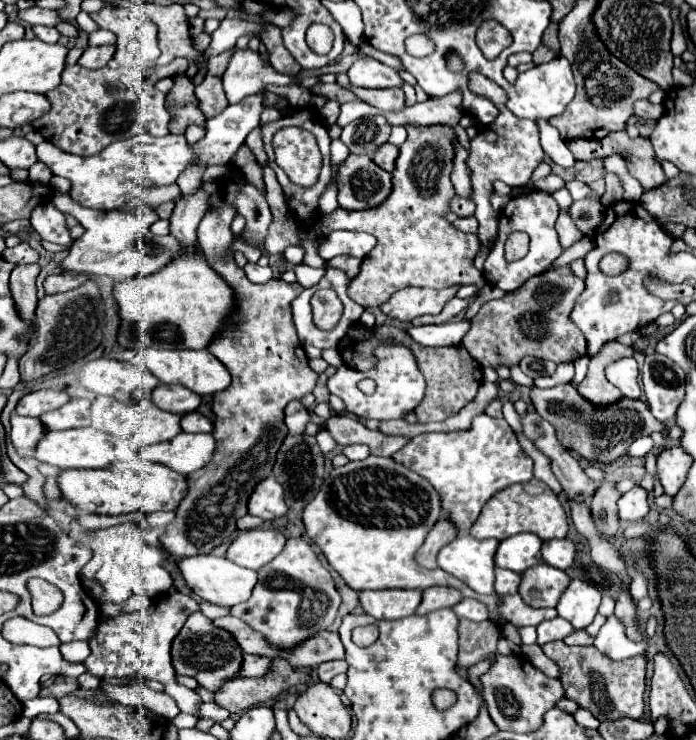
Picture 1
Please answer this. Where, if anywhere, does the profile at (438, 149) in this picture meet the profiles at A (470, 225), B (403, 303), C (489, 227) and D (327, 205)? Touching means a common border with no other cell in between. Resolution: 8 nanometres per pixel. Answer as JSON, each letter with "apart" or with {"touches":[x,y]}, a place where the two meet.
{"A":{"touches":[461,230]},"B":{"touches":[417,287]},"C":{"touches":[478,238]},"D":{"touches":[330,213]}}

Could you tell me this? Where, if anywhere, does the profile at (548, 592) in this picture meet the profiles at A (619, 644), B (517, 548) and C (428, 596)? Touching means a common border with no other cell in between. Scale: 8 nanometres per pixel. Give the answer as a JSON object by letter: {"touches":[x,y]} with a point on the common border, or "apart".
{"A":"apart","B":{"touches":[530,567]},"C":"apart"}

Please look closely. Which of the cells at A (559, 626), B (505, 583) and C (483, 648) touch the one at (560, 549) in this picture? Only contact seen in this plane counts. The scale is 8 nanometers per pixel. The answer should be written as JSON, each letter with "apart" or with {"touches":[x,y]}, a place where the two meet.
{"A":"apart","B":"apart","C":"apart"}

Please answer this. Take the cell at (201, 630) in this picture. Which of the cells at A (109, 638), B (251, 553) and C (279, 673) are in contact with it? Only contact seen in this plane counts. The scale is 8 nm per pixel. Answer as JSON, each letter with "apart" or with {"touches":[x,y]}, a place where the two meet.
{"A":{"touches":[174,639]},"B":"apart","C":{"touches":[225,682]}}

